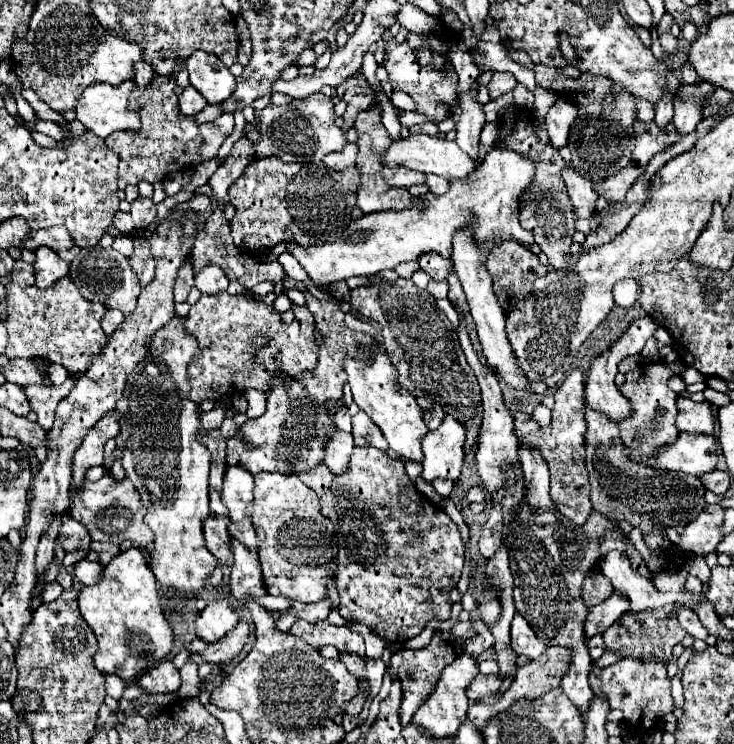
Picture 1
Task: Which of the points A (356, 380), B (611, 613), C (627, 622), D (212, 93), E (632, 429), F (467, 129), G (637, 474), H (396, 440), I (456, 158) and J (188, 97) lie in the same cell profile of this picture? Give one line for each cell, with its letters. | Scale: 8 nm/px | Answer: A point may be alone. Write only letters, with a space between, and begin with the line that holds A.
A H
B
C
D
E
F
G
I
J

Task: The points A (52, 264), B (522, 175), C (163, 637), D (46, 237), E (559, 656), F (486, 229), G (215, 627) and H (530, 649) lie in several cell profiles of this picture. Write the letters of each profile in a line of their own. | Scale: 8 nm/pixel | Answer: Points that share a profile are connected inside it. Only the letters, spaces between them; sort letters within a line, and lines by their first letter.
A
B F
C
D
E
G
H

